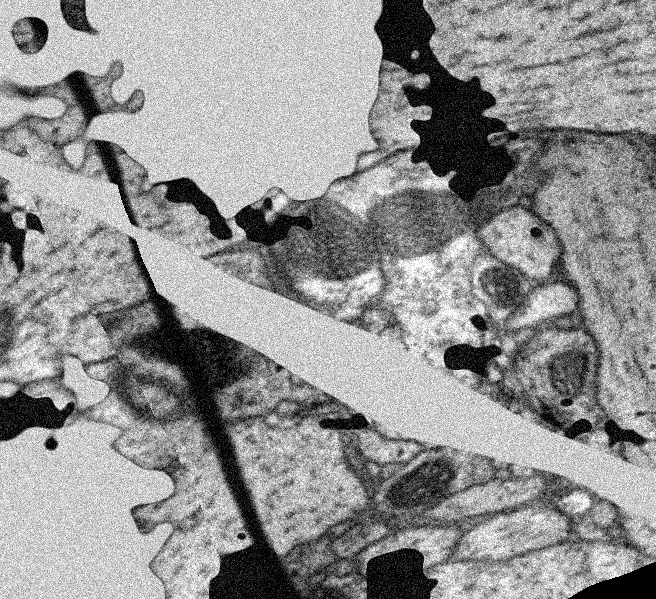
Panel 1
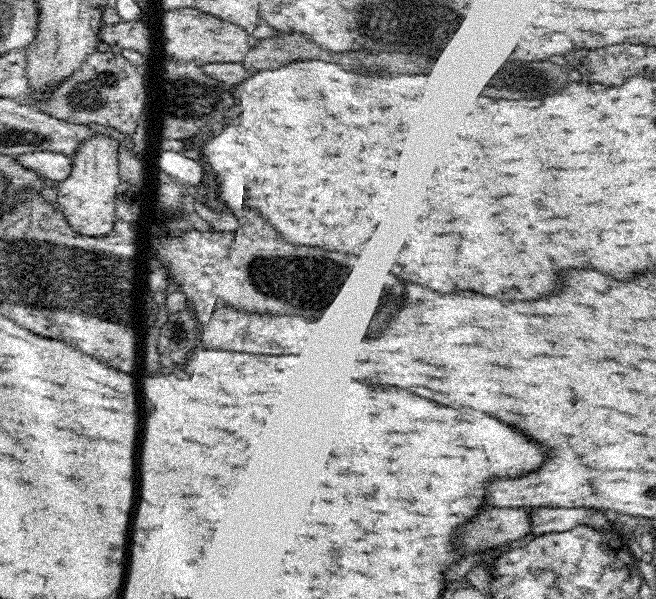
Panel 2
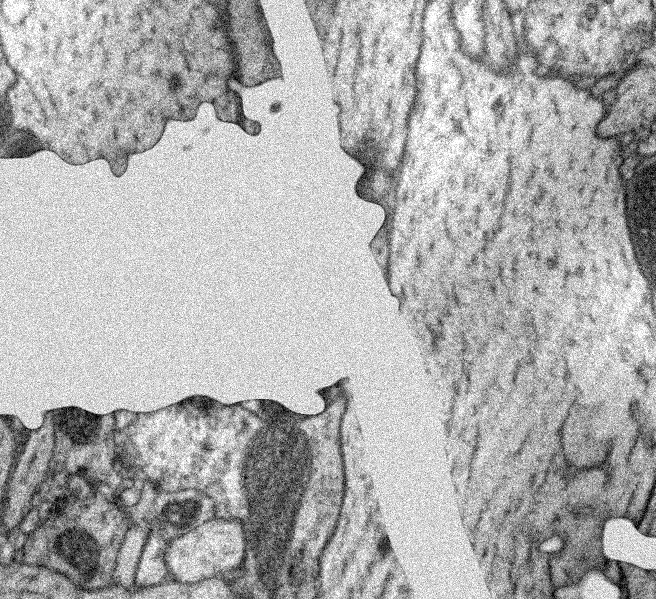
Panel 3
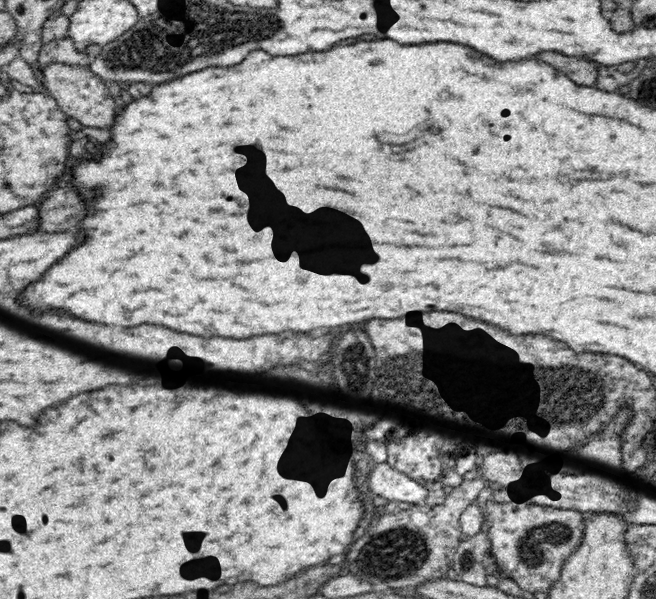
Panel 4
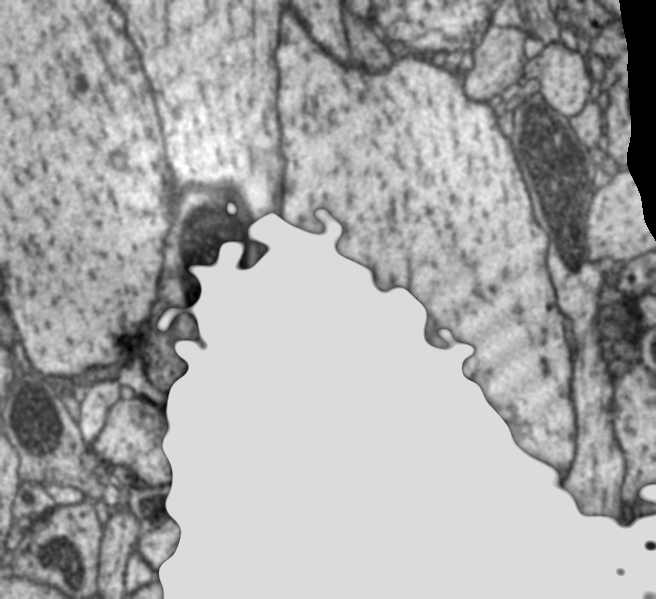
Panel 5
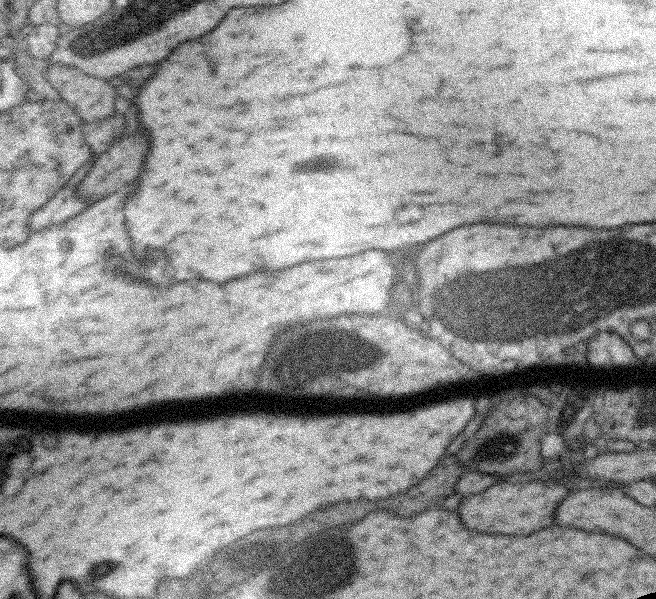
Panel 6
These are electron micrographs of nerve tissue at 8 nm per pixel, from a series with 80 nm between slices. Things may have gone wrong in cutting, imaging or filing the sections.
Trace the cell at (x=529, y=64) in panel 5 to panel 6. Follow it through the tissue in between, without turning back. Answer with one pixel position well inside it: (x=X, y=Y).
(x=85, y=1)

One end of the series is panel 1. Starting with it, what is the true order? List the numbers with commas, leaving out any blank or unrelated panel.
1, 3, 5, 4, 2, 6

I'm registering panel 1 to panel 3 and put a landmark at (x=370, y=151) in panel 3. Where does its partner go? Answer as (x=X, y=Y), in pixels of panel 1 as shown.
(x=139, y=338)

